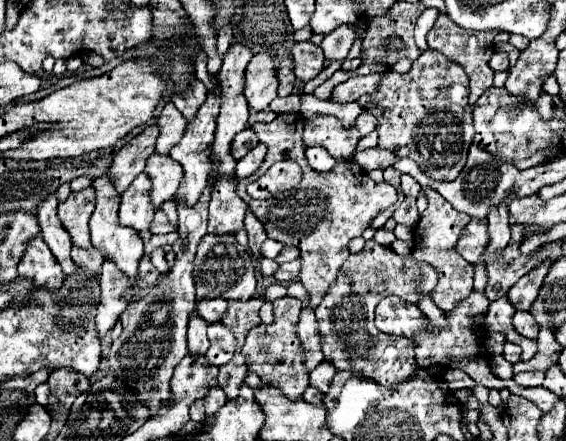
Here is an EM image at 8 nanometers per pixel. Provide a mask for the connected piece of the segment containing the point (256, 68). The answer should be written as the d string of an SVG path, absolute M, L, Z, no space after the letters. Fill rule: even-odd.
M258 53L246 67L244 77L244 97L248 105L256 111L266 109L272 99L276 99L278 79L274 73L274 61L268 53Z

